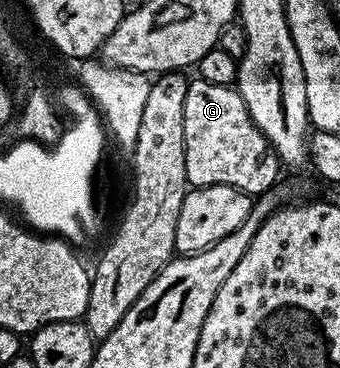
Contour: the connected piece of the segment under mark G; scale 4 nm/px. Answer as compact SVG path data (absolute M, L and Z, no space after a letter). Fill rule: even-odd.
M201 79L191 80L188 84L188 95L184 95L184 147L186 148L186 179L191 186L201 187L204 185L227 185L228 187L236 187L242 193L251 195L261 195L273 188L278 177L278 169L280 170L280 162L278 154L270 147L270 140L256 127L256 123L252 119L252 115L248 111L248 107L244 103L244 99L238 94L237 88L228 85L217 85L216 83L208 83Z

